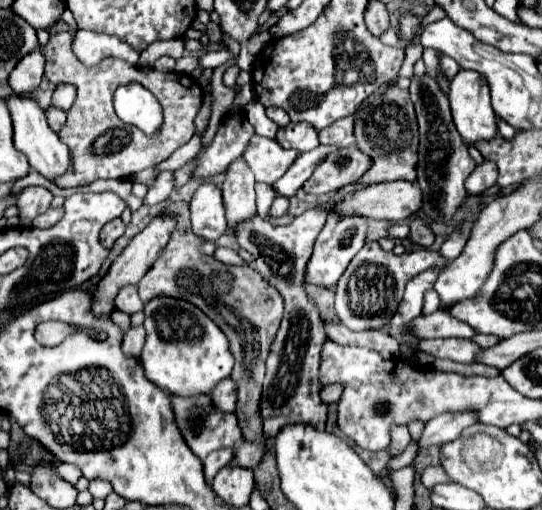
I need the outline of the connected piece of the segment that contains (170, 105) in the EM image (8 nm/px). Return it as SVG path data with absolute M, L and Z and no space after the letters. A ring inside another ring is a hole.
M72 32L52 34L50 42L40 50L46 56L48 80L54 84L74 84L78 90L76 102L68 112L66 126L58 134L60 140L68 146L72 160L72 170L66 172L62 180L58 178L58 182L54 183L58 188L82 188L98 178L130 178L144 168L160 164L176 148L180 148L194 136L194 116L202 104L204 92L200 84L190 76L178 72L158 72L154 68L144 70L124 60L112 58L102 60L96 66L84 66L80 64L80 60L76 60L76 54L72 52ZM130 82L138 82L154 92L154 96L162 104L164 124L156 136L148 136L136 126L124 124L112 108L114 90L120 84Z

